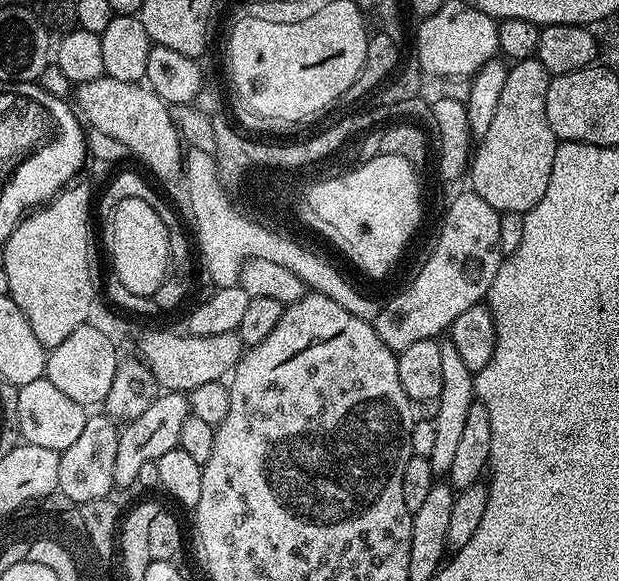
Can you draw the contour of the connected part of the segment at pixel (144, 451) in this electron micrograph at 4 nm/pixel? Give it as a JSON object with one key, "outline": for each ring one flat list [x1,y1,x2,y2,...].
{"outline":[[169,391,156,394,155,400,141,413,141,417,132,419,120,430,117,441,117,458,113,465,113,477,115,487,134,488,138,481,138,473,145,462,158,462,165,453,169,453,174,447,178,447,181,437,181,428,185,425,191,407,187,404,186,394]]}

